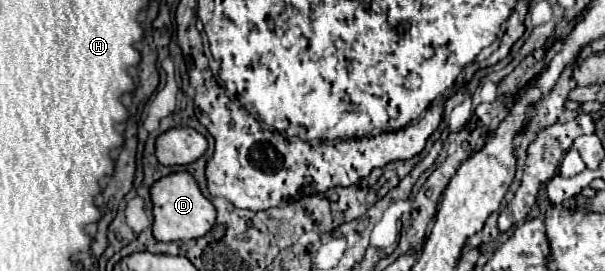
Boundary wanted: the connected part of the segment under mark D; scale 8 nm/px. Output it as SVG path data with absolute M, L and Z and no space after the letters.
M176 172L152 186L152 212L154 212L154 238L160 242L174 240L196 240L216 224L216 208L204 198L194 176L188 172Z

